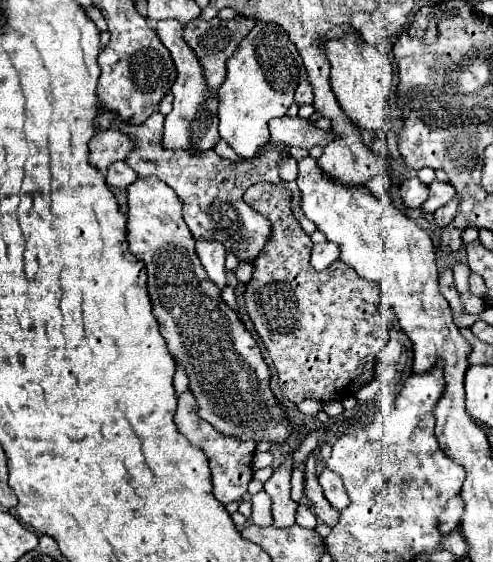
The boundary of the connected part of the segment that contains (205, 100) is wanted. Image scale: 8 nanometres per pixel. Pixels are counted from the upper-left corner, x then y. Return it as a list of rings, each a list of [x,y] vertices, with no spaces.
[[[162,19],[156,23],[156,33],[158,39],[166,45],[166,49],[170,51],[178,77],[176,83],[172,85],[172,95],[174,95],[174,109],[172,113],[166,117],[164,121],[164,145],[168,149],[192,149],[192,151],[206,151],[212,149],[220,135],[218,135],[218,93],[214,93],[206,79],[204,79],[204,69],[196,57],[196,53],[192,53],[192,47],[186,45],[186,41],[182,39],[184,33],[184,25],[180,25],[180,21],[176,19]]]

